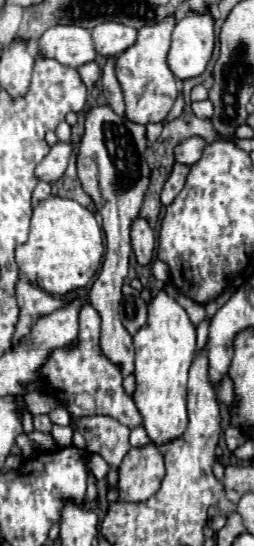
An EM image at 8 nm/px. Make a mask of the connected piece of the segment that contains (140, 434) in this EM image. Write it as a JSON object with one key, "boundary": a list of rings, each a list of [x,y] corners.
{"boundary":[[[140,425],[140,427],[132,429],[132,433],[130,433],[130,443],[132,443],[132,447],[144,447],[146,443],[152,443],[152,441],[150,441],[150,437],[146,435],[146,429]]]}

